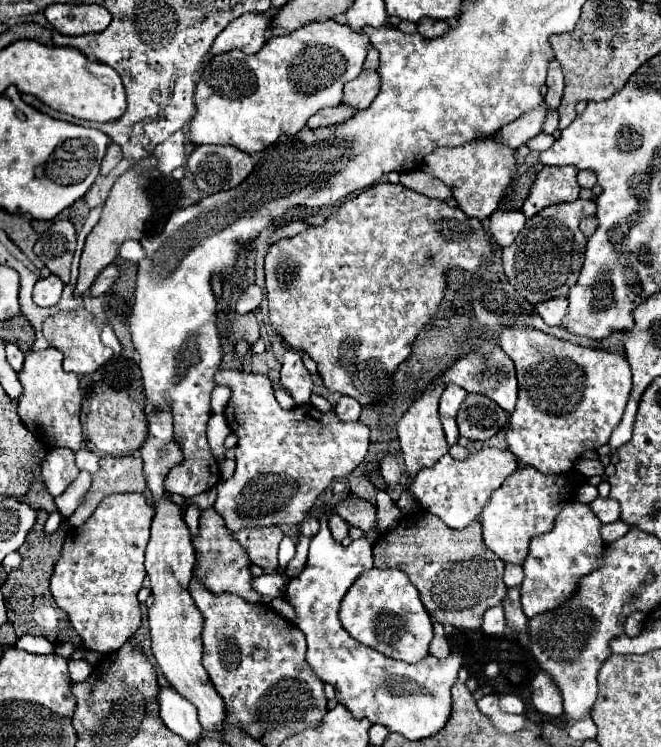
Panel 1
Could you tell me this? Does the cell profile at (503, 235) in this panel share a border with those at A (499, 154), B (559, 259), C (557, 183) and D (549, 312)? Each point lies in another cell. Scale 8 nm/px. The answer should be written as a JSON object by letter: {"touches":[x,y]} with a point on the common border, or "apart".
{"A":{"touches":[490,215]},"B":{"touches":[517,235]},"C":{"touches":[524,214]},"D":"apart"}

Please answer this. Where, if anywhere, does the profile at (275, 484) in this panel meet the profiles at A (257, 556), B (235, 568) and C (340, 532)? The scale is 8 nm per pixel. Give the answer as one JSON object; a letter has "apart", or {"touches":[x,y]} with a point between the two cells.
{"A":{"touches":[255,527]},"B":{"touches":[223,519]},"C":"apart"}

